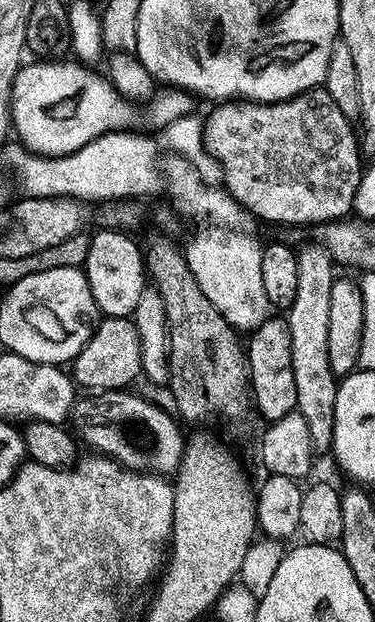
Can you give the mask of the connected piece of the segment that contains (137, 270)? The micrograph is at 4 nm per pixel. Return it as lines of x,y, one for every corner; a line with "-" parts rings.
101,229
98,230
98,235
95,234
89,240
89,252
87,253
87,257
85,258
85,266
83,268
85,276
87,277
87,281
91,285
91,297
95,297
95,305
97,306
98,312
102,316
105,317
129,317
132,316
133,310
135,309
135,305
139,305
139,297
144,293
147,289
147,272
146,272
146,265
143,258
143,251
140,247
137,248
137,243
135,240
132,239
132,234
126,233
124,230
121,229

